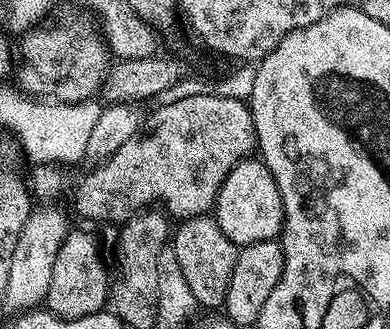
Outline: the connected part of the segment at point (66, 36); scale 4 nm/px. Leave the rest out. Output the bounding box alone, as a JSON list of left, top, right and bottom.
[16,18,111,102]

